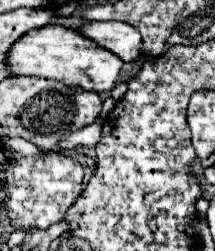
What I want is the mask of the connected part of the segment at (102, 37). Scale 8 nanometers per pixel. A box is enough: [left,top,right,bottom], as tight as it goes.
[80,22,142,62]

